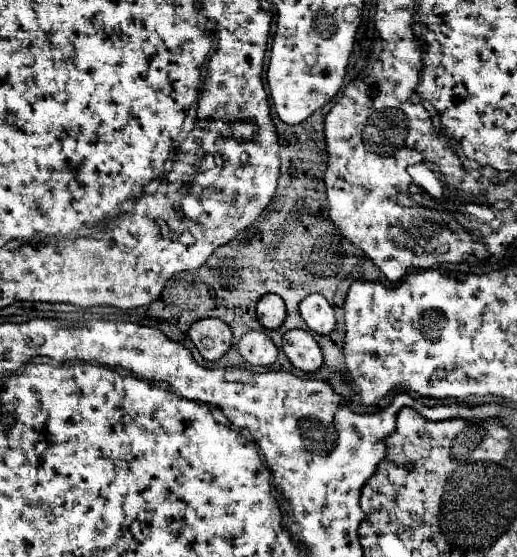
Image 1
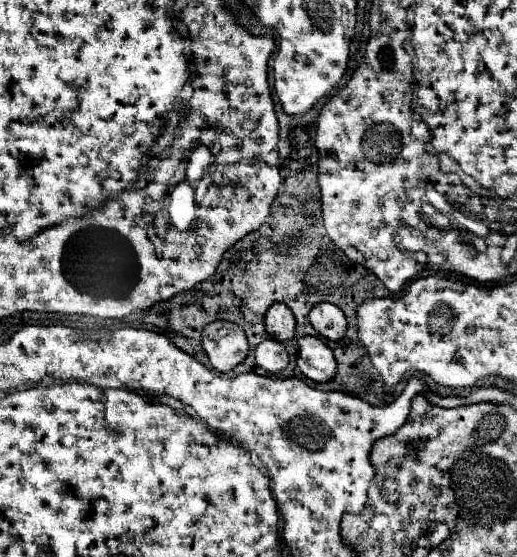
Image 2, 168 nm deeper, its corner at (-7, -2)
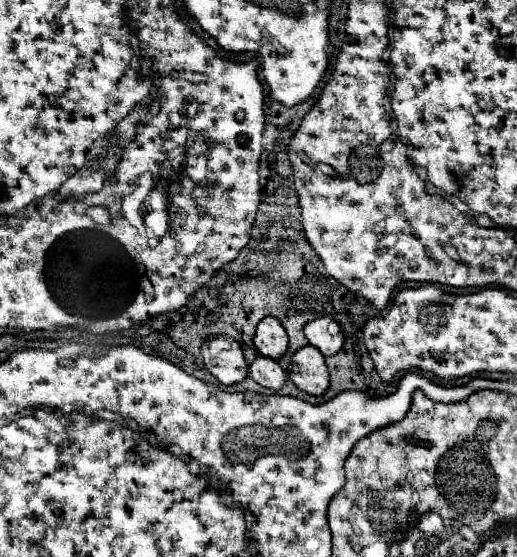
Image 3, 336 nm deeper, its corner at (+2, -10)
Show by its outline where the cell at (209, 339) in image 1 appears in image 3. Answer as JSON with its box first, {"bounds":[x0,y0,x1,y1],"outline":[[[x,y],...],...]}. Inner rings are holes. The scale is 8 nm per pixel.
{"bounds":[202,336,248,386],"outline":[[[216,336],[216,338],[204,340],[202,358],[204,358],[206,370],[224,386],[232,386],[244,380],[248,374],[242,346],[234,338]]]}

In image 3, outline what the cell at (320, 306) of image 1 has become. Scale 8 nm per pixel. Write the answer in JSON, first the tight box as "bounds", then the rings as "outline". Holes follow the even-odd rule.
{"bounds":[304,316,344,356],"outline":[[[322,316],[304,326],[304,334],[312,346],[316,346],[324,356],[336,354],[344,344],[344,334],[340,324],[332,316]]]}

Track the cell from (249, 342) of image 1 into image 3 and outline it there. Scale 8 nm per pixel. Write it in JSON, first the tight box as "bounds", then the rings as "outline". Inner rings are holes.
{"bounds":[250,354,286,390],"outline":[[[258,354],[254,358],[254,362],[250,364],[250,376],[264,388],[272,388],[272,390],[278,390],[282,388],[284,380],[286,380],[286,374],[284,370],[280,368],[280,364],[272,358],[266,358],[262,354]]]}

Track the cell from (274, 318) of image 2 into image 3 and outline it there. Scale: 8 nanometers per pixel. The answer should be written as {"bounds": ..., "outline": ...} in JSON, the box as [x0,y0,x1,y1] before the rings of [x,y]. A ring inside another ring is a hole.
{"bounds":[254,316,288,360],"outline":[[[266,316],[258,328],[256,328],[256,336],[254,336],[254,346],[262,356],[268,356],[272,360],[278,360],[286,348],[288,348],[288,336],[286,330],[282,328],[282,324],[272,318]]]}

